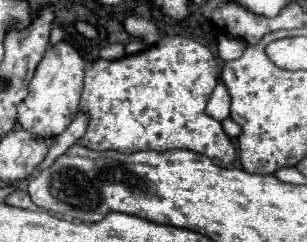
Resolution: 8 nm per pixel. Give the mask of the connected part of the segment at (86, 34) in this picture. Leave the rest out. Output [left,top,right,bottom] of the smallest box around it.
[75,22,99,40]

